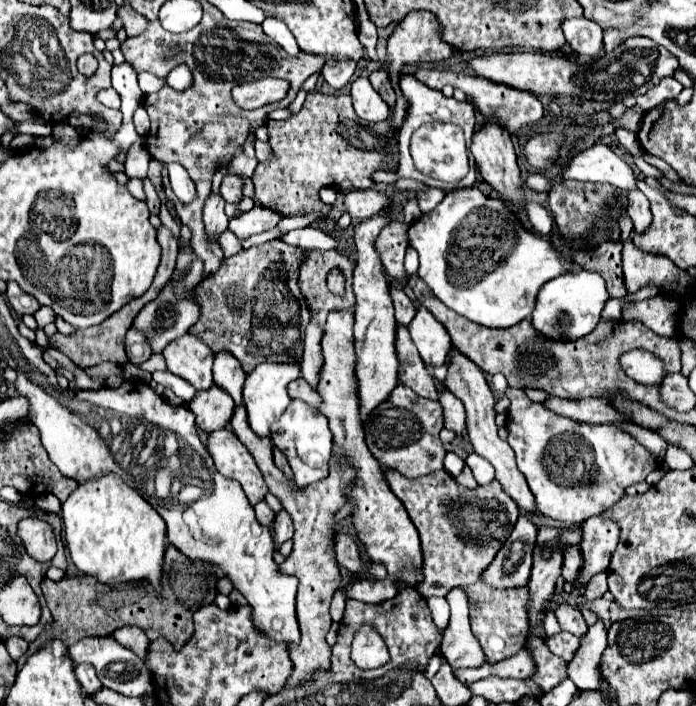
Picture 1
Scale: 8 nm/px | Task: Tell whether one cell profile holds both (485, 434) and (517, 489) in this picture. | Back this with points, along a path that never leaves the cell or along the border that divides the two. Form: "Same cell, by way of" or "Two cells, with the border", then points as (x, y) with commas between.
Same cell, by way of (498, 460)

